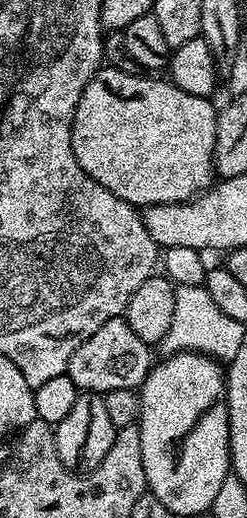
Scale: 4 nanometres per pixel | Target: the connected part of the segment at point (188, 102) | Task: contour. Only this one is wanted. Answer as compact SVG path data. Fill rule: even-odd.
M101 67L92 76L90 83L86 83L82 99L78 99L72 124L72 146L78 167L82 167L90 179L102 183L106 191L137 207L182 204L211 189L214 184L212 160L216 142L217 106L212 106L213 102L209 98L190 95L173 85L171 80L159 81L156 77L159 76Z

